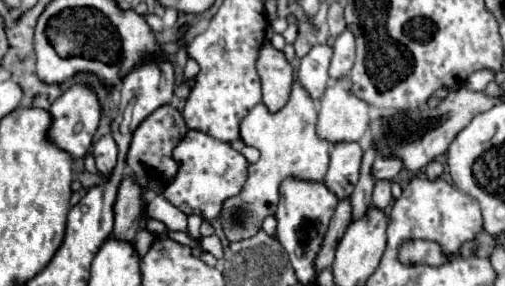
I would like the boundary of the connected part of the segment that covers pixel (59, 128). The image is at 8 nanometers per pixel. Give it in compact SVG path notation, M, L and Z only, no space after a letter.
M77 83L69 87L61 97L57 97L49 111L53 115L53 123L49 127L49 139L63 151L71 153L73 157L85 157L91 149L93 135L97 131L99 117L101 117L101 105L95 89L89 83Z

